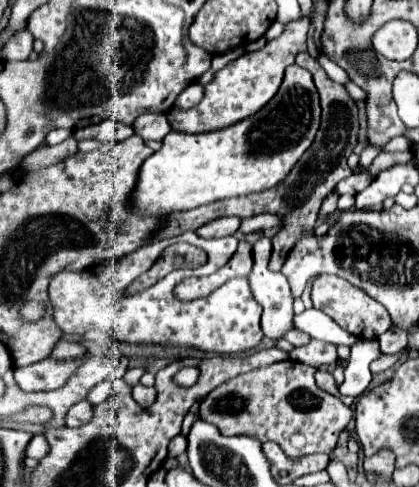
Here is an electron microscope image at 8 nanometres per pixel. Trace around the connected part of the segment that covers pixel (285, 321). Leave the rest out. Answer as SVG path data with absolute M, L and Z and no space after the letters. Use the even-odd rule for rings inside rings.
M262 236L256 244L254 244L254 268L248 276L248 282L252 286L252 294L254 298L260 302L260 306L264 308L262 312L262 332L268 338L282 338L288 330L294 328L294 312L292 312L292 298L286 298L286 288L288 282L280 272L270 272L268 270L268 262L270 262L270 254L272 254L272 240L268 236Z

